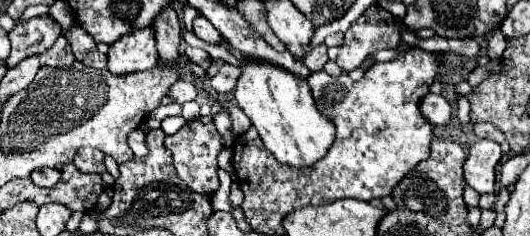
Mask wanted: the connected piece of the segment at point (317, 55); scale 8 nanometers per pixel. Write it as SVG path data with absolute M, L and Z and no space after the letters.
M319 45L317 49L313 49L309 55L305 55L305 59L303 59L303 63L311 69L311 71L319 71L319 69L323 69L323 65L327 63L329 59L327 59L327 47L325 45Z

